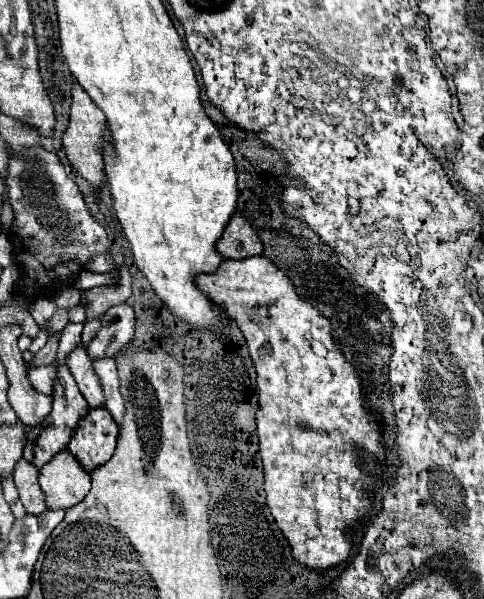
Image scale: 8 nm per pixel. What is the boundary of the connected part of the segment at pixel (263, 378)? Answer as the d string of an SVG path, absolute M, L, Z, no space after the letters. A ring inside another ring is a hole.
M263 256L245 260L223 260L211 274L195 276L195 284L205 296L233 320L247 338L253 364L257 368L259 412L257 434L263 458L267 506L291 544L293 558L301 564L323 570L347 560L351 550L349 528L371 508L375 478L361 470L357 452L369 452L377 460L385 460L381 446L381 428L375 416L363 408L361 380L355 368L333 346L331 324L309 302L297 296L291 280L275 264Z

